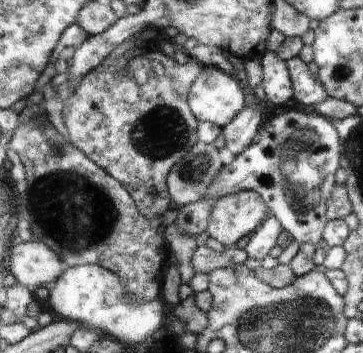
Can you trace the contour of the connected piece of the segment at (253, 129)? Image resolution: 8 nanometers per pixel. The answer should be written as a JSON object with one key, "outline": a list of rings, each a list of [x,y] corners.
{"outline":[[[259,100],[253,105],[242,109],[230,124],[223,128],[227,149],[233,155],[239,155],[245,147],[251,145],[258,137],[261,127],[261,108]]]}

